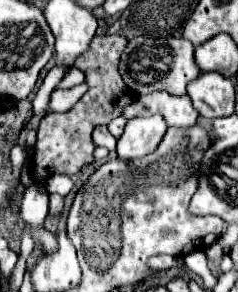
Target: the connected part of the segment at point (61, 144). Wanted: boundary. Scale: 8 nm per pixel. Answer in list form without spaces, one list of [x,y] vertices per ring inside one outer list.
[[[94,36],[90,50],[82,54],[82,58],[78,58],[76,68],[84,72],[88,92],[78,100],[78,104],[72,110],[64,114],[46,114],[40,120],[40,126],[36,132],[36,144],[30,154],[30,170],[36,184],[44,186],[42,180],[48,180],[54,174],[74,176],[80,172],[84,164],[92,164],[94,162],[92,130],[120,116],[122,110],[136,100],[136,94],[124,84],[118,72],[120,54],[124,52],[126,44],[128,40],[124,36]]]

